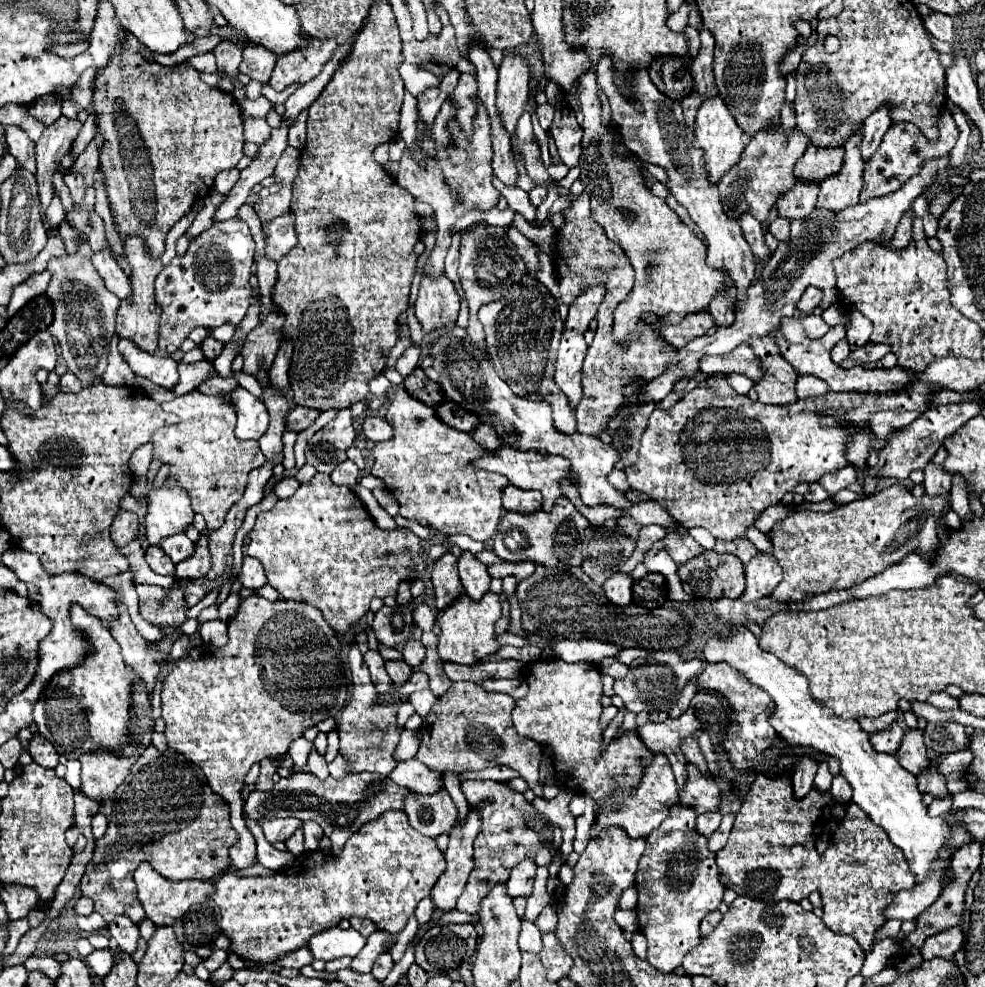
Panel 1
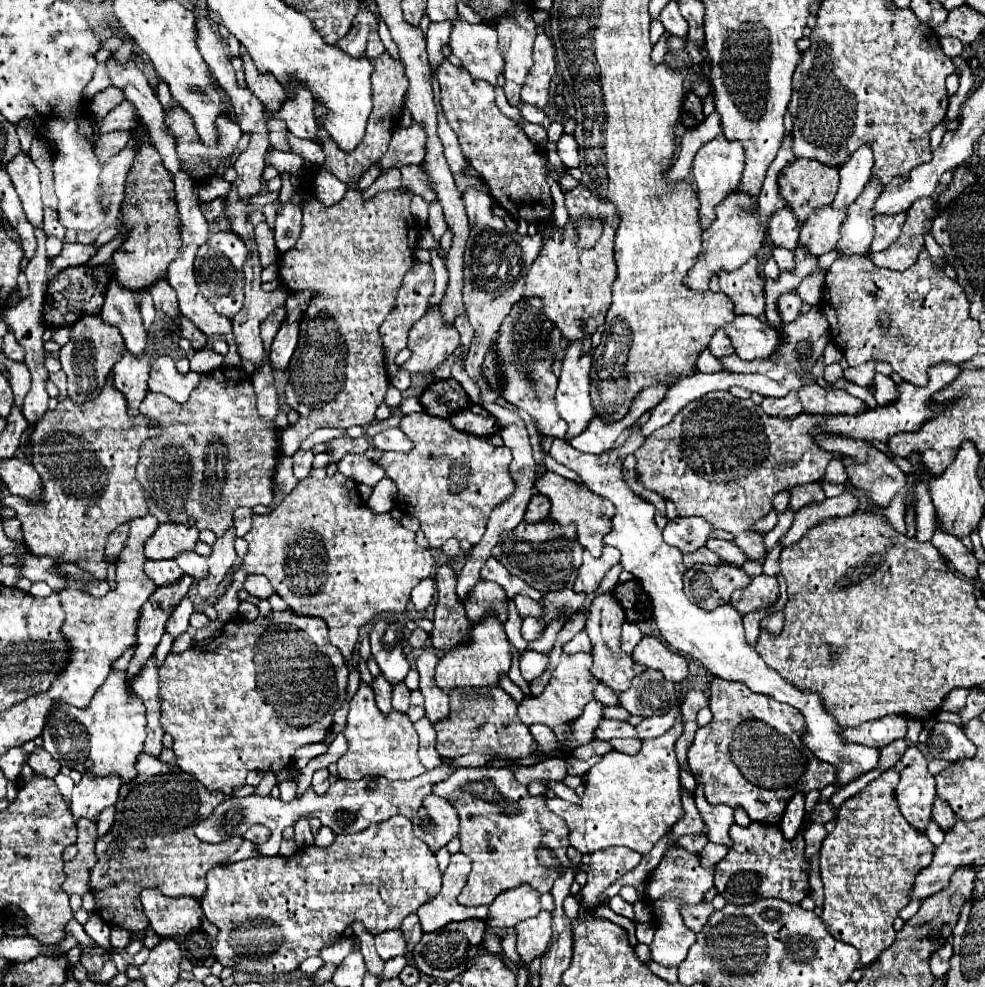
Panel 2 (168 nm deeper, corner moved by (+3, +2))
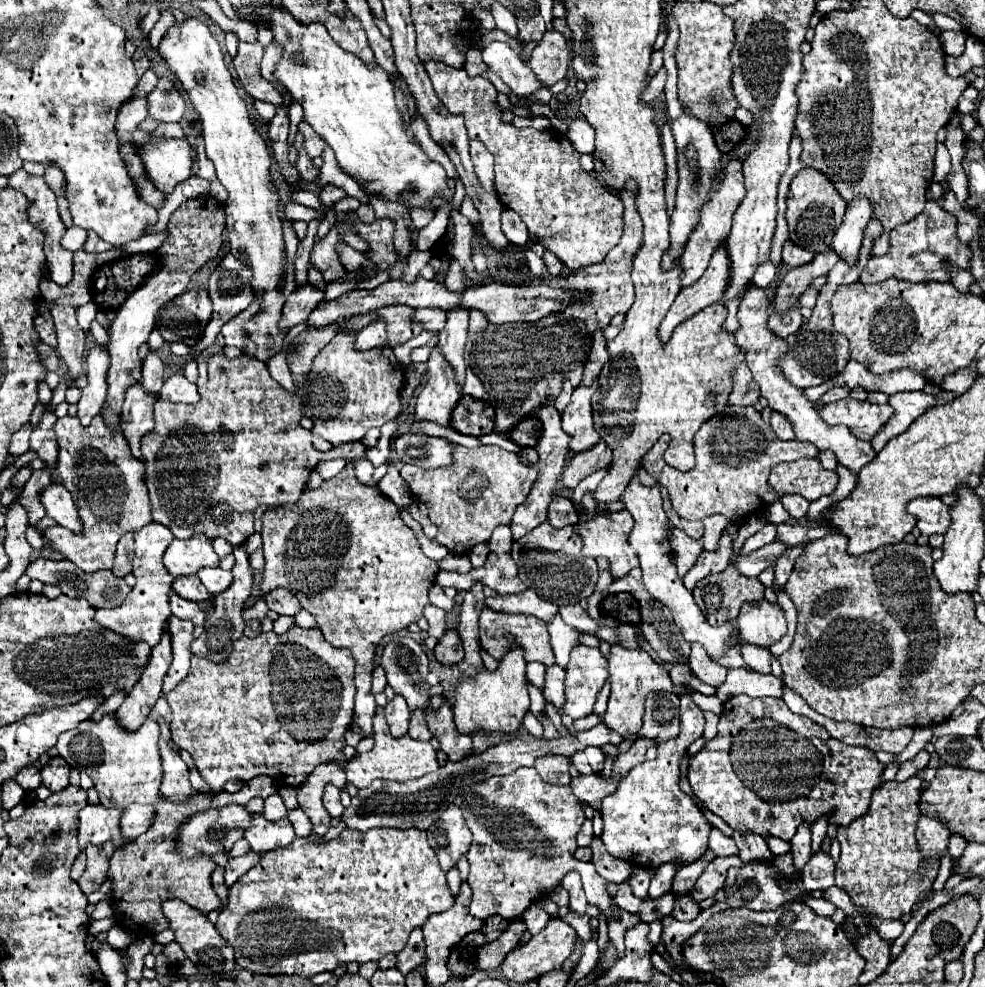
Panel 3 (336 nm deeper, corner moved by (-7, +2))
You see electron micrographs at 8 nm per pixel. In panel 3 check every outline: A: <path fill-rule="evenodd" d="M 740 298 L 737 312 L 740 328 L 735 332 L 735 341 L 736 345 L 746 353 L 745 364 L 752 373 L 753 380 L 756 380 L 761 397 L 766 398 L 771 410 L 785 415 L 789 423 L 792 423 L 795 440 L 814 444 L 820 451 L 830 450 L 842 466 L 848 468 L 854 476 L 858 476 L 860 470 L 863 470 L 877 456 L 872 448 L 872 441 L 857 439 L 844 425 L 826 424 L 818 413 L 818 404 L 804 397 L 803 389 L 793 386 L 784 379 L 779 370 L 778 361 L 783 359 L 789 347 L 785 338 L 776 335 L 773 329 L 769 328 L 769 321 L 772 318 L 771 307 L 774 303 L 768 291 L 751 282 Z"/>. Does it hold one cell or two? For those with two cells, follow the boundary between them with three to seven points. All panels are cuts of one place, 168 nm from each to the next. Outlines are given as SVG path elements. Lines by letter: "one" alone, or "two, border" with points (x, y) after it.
A: one

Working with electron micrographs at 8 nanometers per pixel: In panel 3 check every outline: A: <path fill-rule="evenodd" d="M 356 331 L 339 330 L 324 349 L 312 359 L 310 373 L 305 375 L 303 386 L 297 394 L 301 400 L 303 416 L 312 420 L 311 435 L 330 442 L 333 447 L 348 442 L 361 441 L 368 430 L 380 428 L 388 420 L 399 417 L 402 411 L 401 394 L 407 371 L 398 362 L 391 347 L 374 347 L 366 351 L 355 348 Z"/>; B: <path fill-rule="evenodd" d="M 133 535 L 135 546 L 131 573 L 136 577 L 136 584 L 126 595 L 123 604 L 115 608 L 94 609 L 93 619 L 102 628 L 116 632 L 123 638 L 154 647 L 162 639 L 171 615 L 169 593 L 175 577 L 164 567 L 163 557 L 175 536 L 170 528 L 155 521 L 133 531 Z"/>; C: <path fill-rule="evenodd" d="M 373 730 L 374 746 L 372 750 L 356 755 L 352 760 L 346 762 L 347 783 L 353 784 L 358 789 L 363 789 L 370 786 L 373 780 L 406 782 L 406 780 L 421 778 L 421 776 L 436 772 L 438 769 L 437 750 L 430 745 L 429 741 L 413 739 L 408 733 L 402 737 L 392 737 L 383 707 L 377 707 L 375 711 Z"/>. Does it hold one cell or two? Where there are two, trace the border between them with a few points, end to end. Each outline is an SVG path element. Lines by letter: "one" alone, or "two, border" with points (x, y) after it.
A: one
B: one
C: one

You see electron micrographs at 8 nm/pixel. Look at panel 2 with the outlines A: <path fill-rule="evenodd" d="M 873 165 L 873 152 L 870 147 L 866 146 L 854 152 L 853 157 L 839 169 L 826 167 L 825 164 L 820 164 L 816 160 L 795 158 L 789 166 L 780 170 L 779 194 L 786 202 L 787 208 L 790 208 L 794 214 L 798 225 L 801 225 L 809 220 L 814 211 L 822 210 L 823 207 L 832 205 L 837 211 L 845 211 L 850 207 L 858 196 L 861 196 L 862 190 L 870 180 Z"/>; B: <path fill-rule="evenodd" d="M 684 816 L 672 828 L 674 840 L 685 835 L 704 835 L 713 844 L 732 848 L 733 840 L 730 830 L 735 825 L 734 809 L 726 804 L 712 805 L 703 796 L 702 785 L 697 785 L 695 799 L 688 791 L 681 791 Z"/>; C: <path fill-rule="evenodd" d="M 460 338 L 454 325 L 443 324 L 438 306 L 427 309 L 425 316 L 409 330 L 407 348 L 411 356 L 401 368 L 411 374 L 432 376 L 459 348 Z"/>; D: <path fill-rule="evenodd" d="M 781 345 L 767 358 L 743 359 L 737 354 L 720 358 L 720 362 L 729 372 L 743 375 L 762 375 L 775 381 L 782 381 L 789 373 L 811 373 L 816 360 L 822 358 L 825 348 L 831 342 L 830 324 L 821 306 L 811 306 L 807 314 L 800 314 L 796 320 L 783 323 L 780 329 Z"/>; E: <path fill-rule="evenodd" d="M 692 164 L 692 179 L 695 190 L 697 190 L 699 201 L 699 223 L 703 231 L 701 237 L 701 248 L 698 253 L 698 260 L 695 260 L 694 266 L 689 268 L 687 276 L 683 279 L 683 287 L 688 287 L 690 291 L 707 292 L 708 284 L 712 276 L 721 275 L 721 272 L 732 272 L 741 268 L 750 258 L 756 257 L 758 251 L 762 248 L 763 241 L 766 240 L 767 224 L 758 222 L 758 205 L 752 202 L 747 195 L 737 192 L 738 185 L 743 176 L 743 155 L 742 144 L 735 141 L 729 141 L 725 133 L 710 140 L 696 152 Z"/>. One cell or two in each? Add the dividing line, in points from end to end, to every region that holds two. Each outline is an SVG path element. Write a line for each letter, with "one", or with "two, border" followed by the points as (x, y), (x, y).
A: two, border (839, 169), (838, 187), (831, 204)
B: two, border (695, 799), (697, 811), (706, 826), (708, 837)
C: one
D: one
E: two, border (736, 191), (732, 191), (714, 209), (714, 219), (704, 231)

